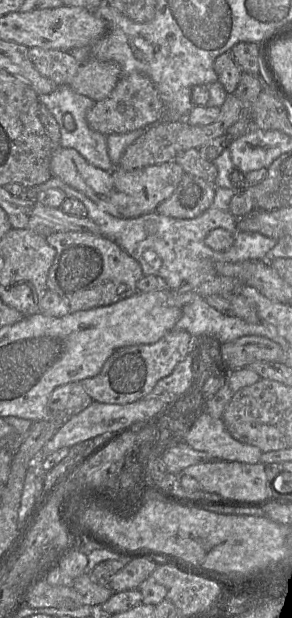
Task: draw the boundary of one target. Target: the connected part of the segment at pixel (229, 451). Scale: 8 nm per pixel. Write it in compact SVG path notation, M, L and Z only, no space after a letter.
M209 413L202 415L186 436L186 444L197 451L210 454L218 461L260 463L262 451L253 445L236 440L225 427L222 418Z

